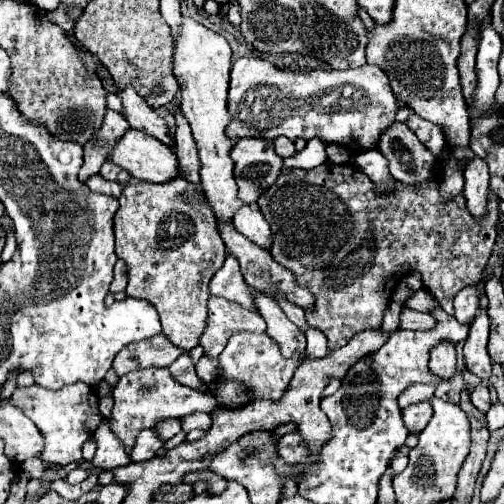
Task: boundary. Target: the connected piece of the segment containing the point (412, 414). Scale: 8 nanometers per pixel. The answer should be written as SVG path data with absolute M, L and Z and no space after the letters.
M421 401L417 405L409 405L409 407L405 407L401 411L403 423L405 423L405 427L407 427L409 433L423 431L425 425L429 423L429 419L431 419L431 413L433 413L433 409L431 409L429 401Z

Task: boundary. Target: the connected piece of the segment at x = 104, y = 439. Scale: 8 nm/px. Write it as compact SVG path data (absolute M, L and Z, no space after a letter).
M109 420L98 427L93 434L93 439L97 446L95 457L91 461L93 467L105 471L105 469L117 469L119 465L131 463L130 454L125 452L125 447L121 447L121 441L110 430Z

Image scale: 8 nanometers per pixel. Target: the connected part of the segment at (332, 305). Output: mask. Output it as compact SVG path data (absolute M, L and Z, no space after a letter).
M327 159L315 169L291 171L283 167L277 181L265 189L259 199L265 199L265 219L275 235L269 253L295 275L297 285L305 285L313 293L315 303L311 309L305 309L305 319L313 329L325 333L331 351L343 347L359 331L377 329L393 291L411 271L421 273L423 285L439 299L441 309L451 315L455 293L481 281L497 237L499 197L489 191L487 213L483 217L473 217L463 195L443 201L437 167L431 169L431 175L421 181L421 185L395 181L395 191L377 193L373 181L369 181L361 169L353 165L335 165Z

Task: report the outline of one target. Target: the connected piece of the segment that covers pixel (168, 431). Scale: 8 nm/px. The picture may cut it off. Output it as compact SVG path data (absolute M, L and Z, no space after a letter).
M159 421L155 425L155 429L161 439L171 439L175 433L181 431L181 423L179 421Z

